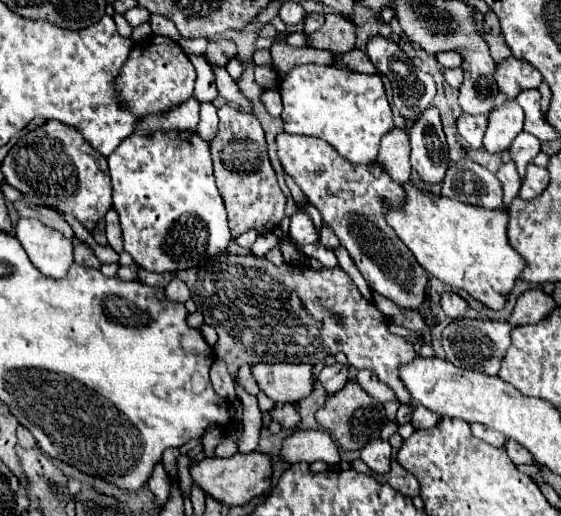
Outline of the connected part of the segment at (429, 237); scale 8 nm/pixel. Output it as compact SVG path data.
M505 162L497 170L497 178L503 182L505 206L499 210L487 210L481 206L463 204L459 200L433 194L429 190L417 188L415 184L403 184L405 200L399 206L387 206L385 220L401 238L401 242L415 254L417 262L425 268L429 276L441 282L463 288L475 300L483 302L493 310L501 310L509 292L513 290L519 270L523 270L525 260L507 244L507 220L509 204L517 196L521 178L513 162Z

